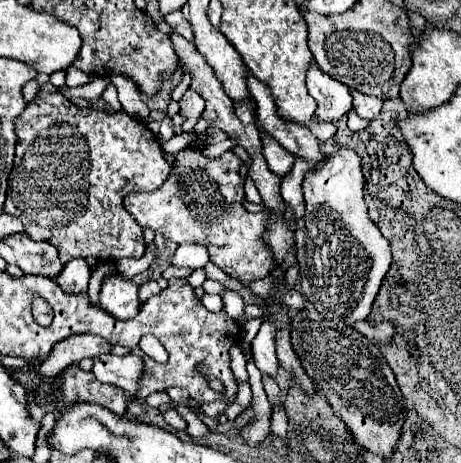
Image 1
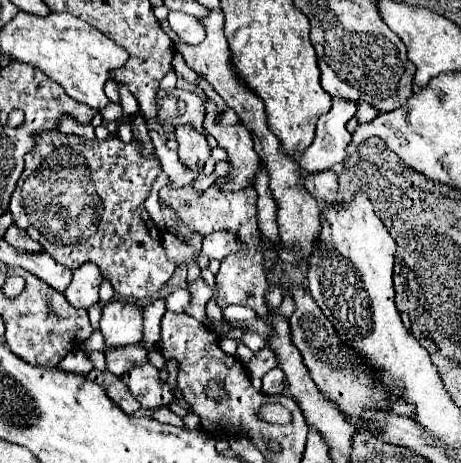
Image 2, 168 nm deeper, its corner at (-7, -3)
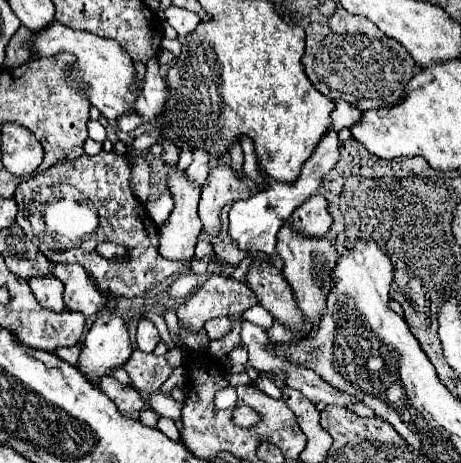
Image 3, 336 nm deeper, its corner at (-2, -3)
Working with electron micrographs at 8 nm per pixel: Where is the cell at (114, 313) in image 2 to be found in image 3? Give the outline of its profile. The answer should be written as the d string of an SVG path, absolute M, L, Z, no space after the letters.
M104 311L88 331L82 353L78 357L78 369L90 383L98 387L98 379L110 377L132 355L132 345L124 321L110 311Z

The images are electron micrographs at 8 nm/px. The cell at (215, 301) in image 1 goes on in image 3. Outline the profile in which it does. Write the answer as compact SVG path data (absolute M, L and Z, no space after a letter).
M254 305L252 309L248 309L248 311L244 311L244 315L242 315L242 319L246 319L246 321L252 321L254 325L258 325L258 327L262 327L264 331L268 331L270 327L272 327L272 323L274 323L274 317L262 307L262 305Z

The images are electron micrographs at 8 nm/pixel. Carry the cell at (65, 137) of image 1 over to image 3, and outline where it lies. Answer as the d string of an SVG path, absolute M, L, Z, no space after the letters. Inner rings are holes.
M100 151L98 155L84 153L76 161L62 161L20 183L14 195L18 203L16 223L50 263L82 265L94 275L100 289L114 297L142 297L166 277L188 273L190 261L176 263L158 253L158 227L134 197L130 175L128 159L118 159L114 151ZM98 241L124 245L128 259L114 263L100 257L96 253Z

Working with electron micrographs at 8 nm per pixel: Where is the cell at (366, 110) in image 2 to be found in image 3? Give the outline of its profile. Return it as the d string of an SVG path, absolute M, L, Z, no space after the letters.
M336 101L336 107L334 107L334 111L330 113L332 129L334 129L334 131L340 131L340 129L344 129L344 127L352 127L352 123L356 123L360 115L362 115L362 111L358 111L356 107L348 105L346 101Z

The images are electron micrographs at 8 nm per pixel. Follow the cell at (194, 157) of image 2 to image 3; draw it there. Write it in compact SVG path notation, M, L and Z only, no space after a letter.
M176 167L170 169L170 181L168 181L168 187L170 187L170 193L172 193L172 199L174 199L174 211L172 215L168 217L166 225L160 227L158 231L158 251L160 255L164 255L166 259L174 259L174 261L190 261L194 257L194 245L196 245L196 237L198 233L202 231L202 223L198 219L198 199L200 199L200 193L198 189L194 189L188 179L186 179L186 171L180 171Z

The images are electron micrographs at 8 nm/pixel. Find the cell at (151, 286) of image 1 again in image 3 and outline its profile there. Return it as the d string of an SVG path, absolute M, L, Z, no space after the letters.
M142 319L142 321L138 323L136 341L138 341L138 349L140 349L140 351L144 351L144 353L152 353L152 351L154 351L154 347L156 347L158 341L160 341L160 335L158 335L158 329L154 327L152 321Z

